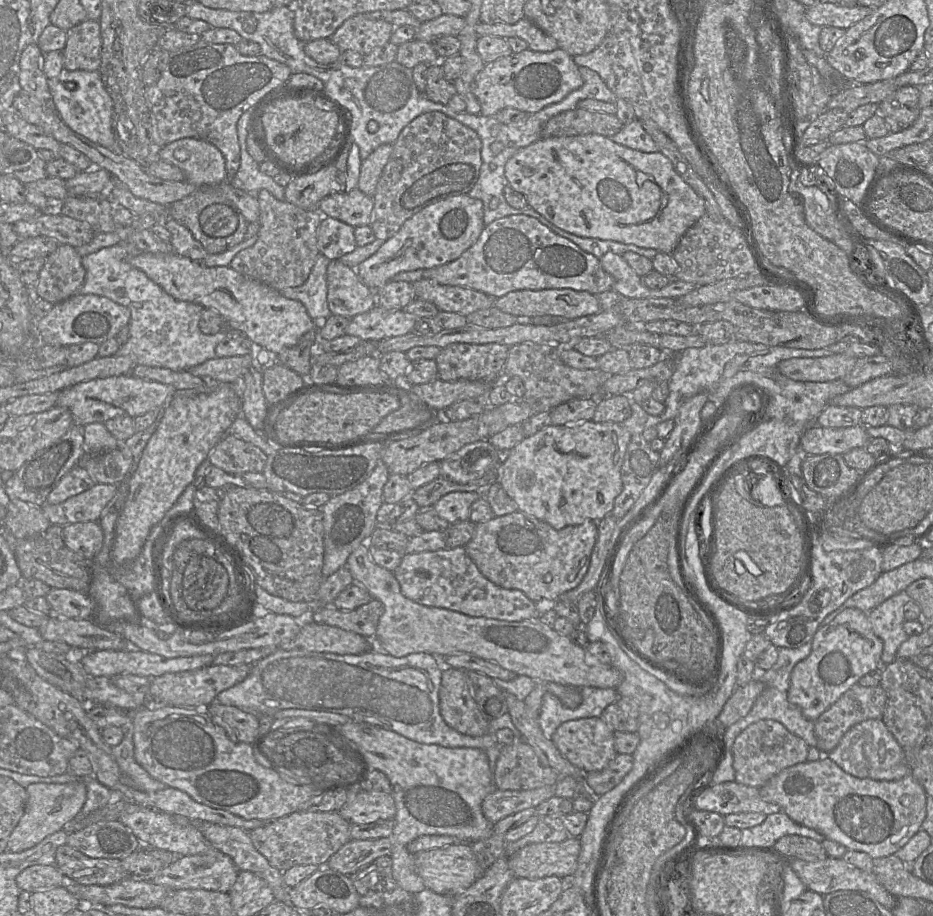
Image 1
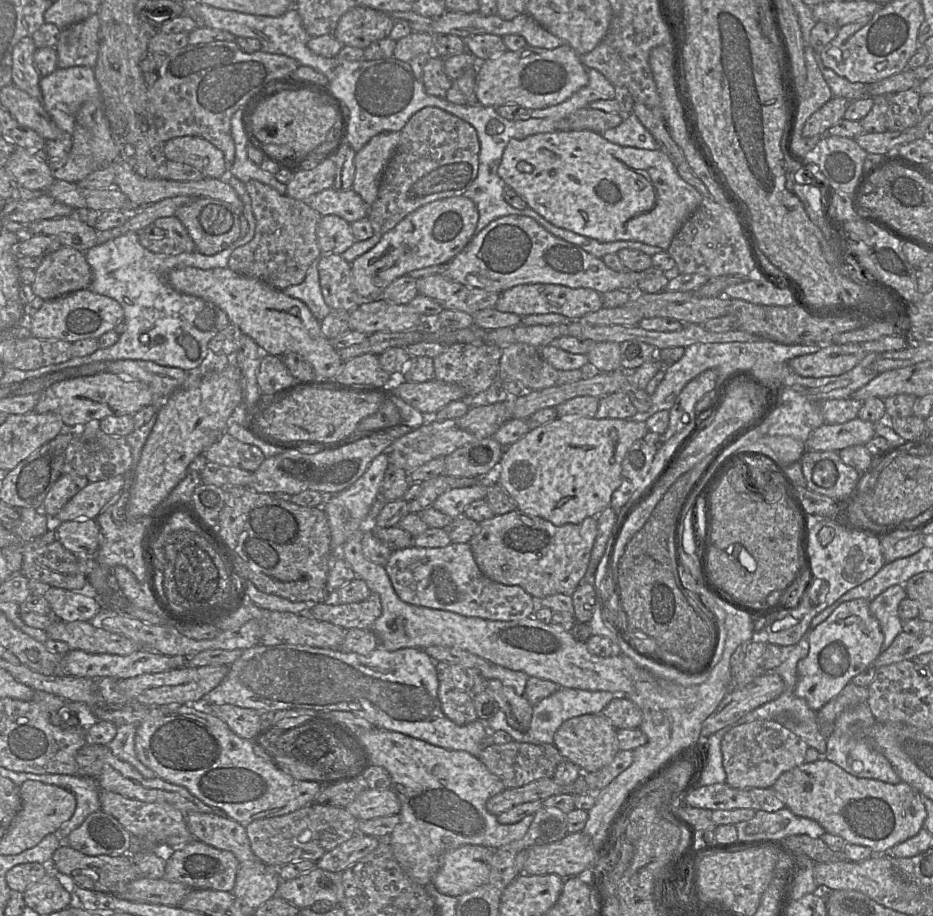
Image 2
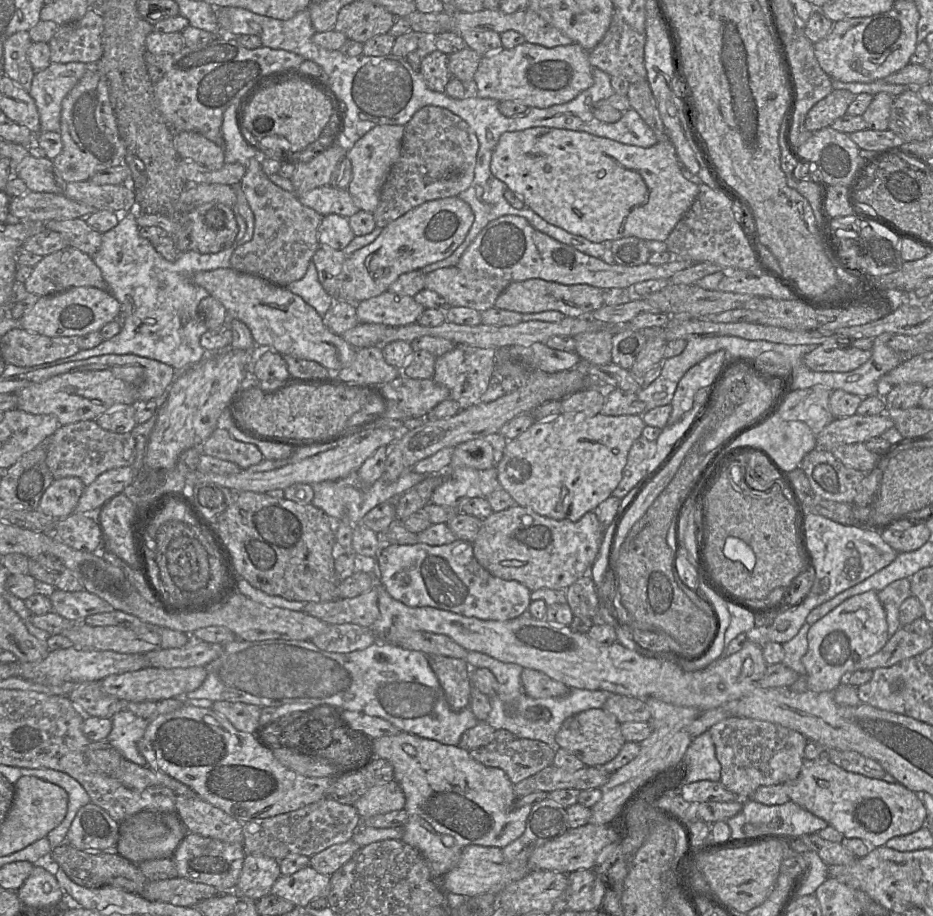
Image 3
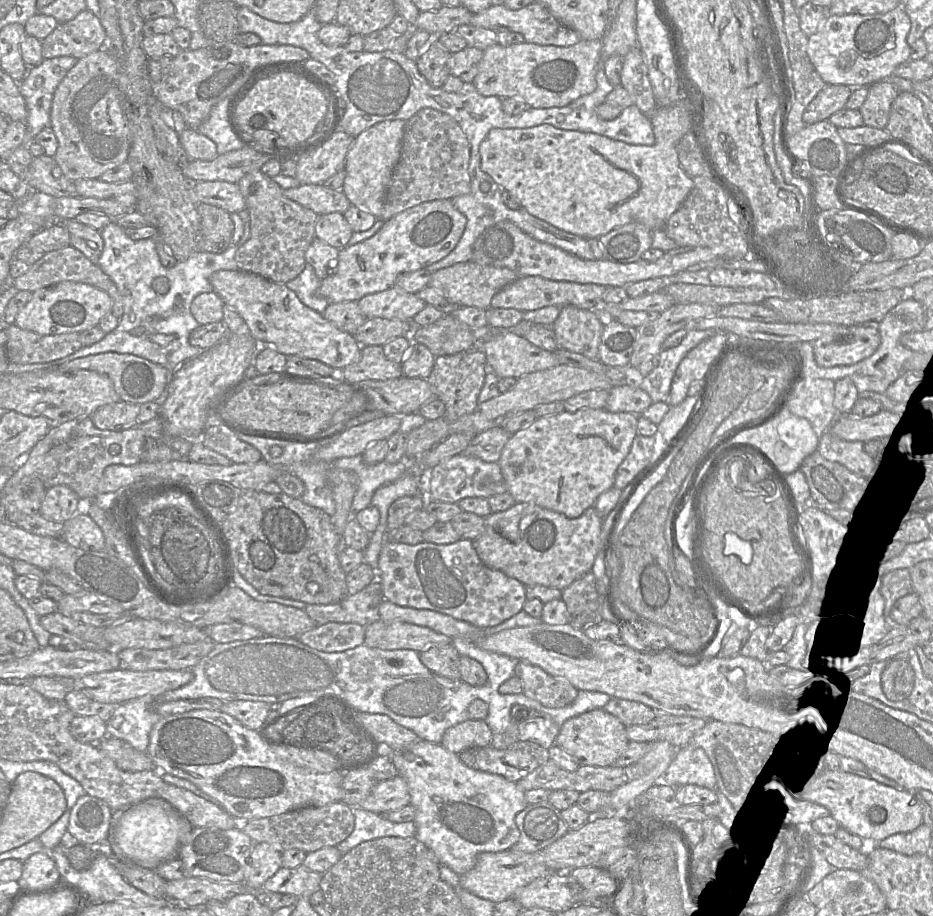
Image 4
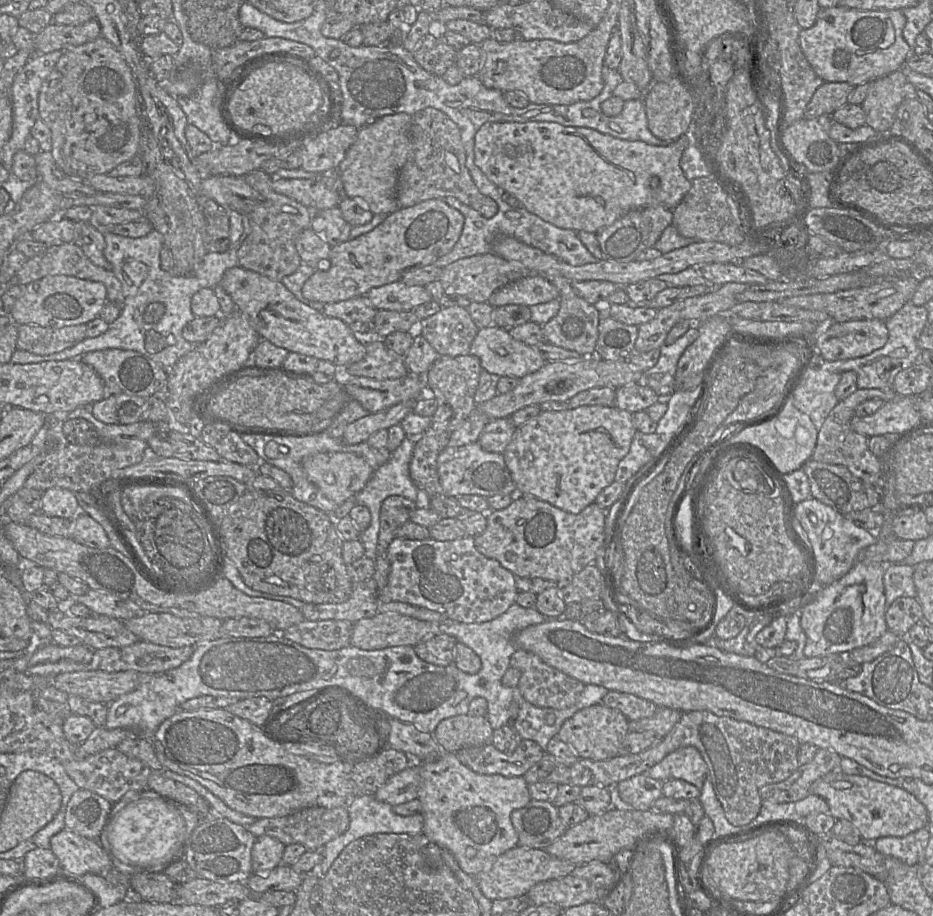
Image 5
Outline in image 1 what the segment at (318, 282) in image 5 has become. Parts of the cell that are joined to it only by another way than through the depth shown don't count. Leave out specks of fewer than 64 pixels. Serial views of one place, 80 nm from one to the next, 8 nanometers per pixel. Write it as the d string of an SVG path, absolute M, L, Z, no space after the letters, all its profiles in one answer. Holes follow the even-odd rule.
M468 194L433 203L407 219L398 232L356 267L359 278L377 291L395 275L418 269L431 269L459 258L479 238L483 223L483 203Z

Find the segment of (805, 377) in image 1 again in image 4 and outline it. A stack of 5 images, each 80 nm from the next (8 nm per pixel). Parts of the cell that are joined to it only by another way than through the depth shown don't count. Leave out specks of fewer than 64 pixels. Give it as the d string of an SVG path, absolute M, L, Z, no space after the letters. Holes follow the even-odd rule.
M878 322L848 327L846 332L828 332L813 344L814 357L821 367L847 366L872 356L881 342Z

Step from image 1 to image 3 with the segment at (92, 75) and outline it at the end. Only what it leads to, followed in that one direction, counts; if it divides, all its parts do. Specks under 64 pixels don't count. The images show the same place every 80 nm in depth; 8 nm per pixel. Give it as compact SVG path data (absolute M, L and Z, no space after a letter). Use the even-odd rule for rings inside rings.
M51 62L46 69L35 73L28 93L38 109L41 132L59 132L62 101L88 67L83 62Z

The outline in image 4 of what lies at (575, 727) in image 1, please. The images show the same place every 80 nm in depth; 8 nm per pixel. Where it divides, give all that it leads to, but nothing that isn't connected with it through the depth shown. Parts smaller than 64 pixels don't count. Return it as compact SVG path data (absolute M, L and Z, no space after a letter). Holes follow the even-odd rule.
M603 708L586 711L566 720L555 744L566 750L579 765L610 766L625 751L629 739L626 726Z

